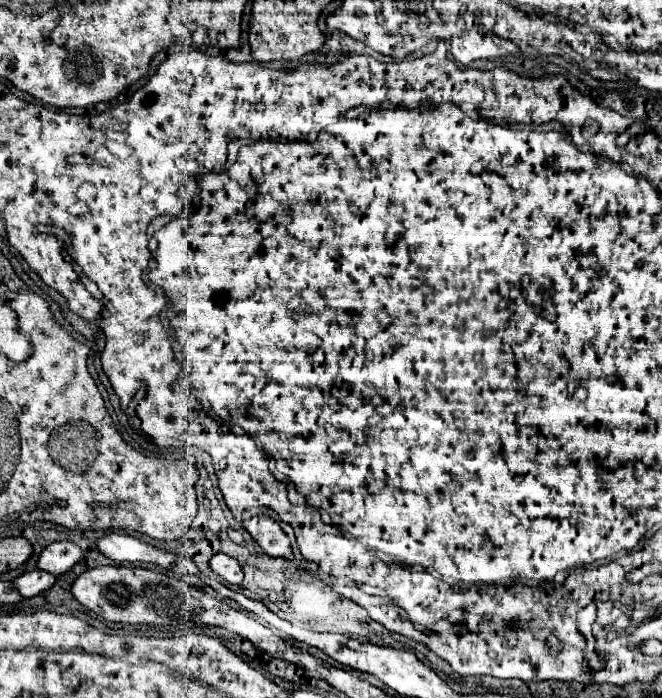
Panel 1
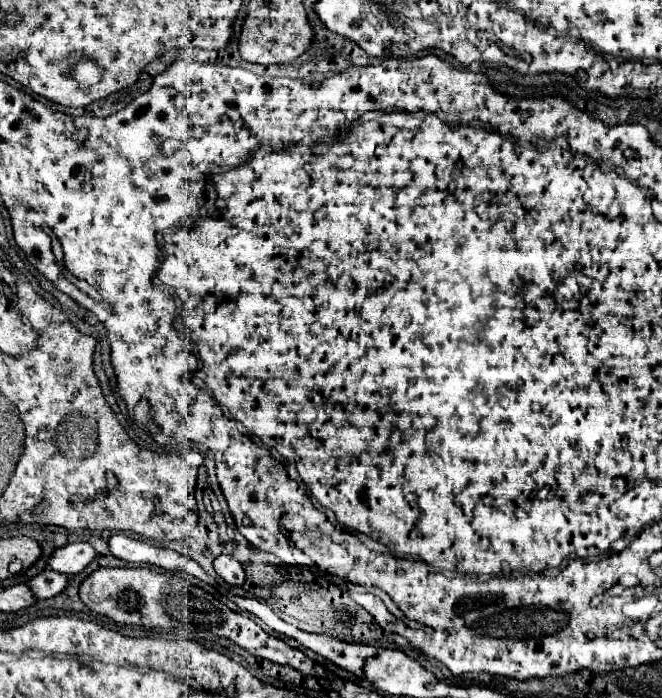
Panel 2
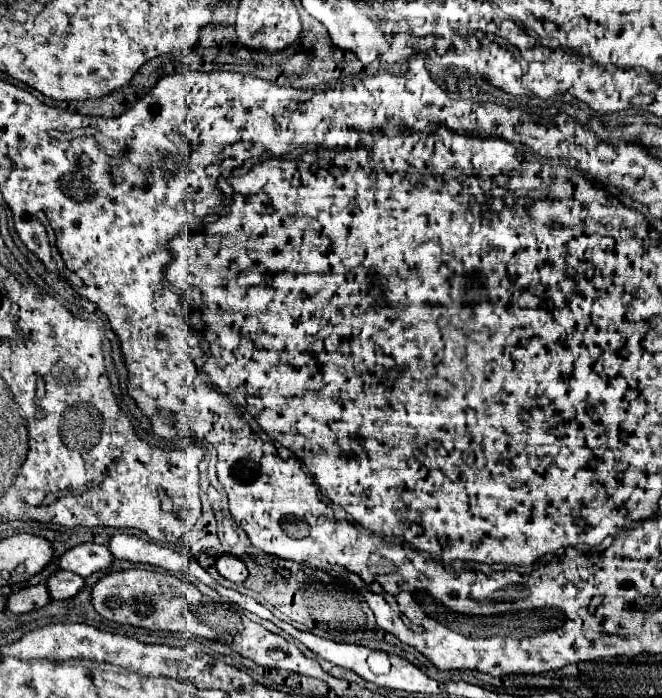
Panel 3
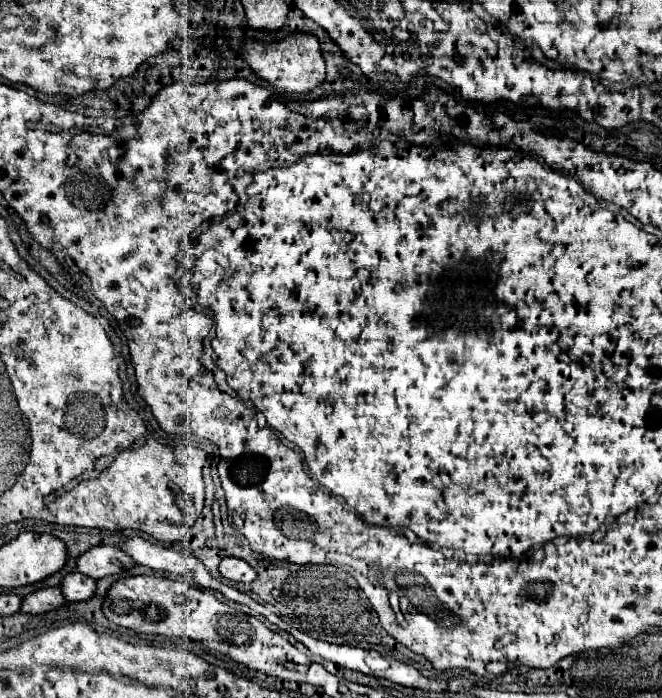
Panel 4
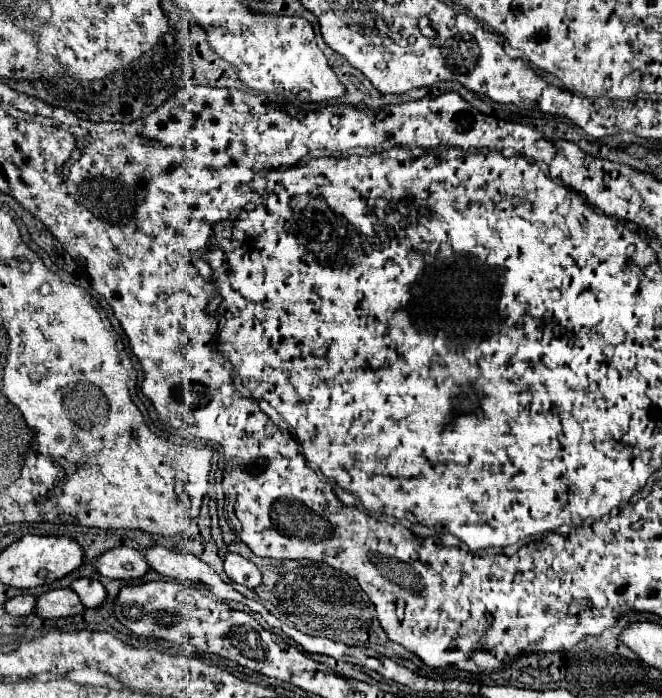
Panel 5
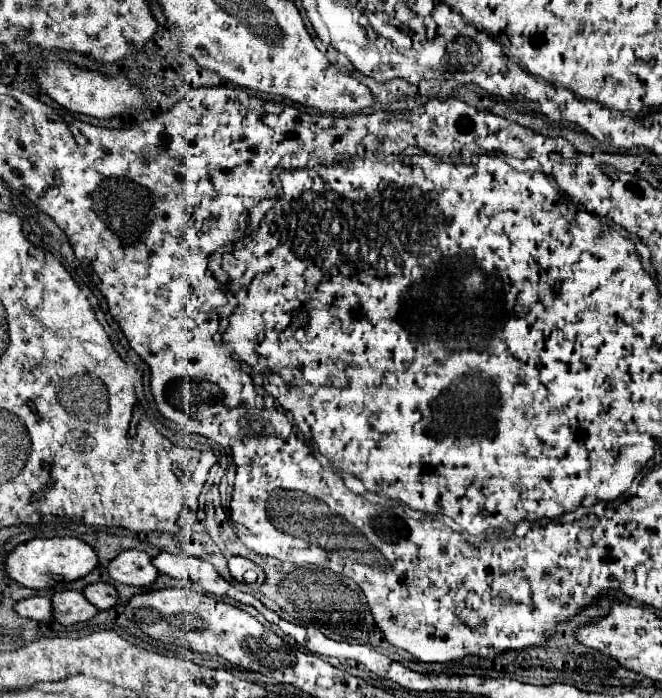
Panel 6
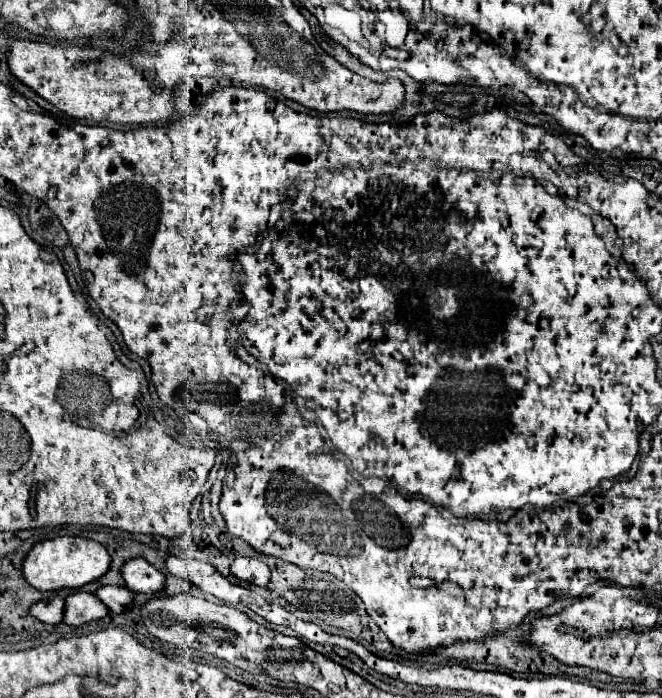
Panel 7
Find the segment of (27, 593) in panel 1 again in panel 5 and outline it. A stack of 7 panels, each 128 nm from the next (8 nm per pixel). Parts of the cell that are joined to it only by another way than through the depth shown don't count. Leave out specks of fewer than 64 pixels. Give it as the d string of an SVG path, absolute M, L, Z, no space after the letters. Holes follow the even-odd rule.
M78 578L78 580L72 582L70 588L78 594L80 602L82 602L86 608L96 608L96 606L100 606L100 604L106 600L106 590L104 590L104 586L102 586L98 580Z

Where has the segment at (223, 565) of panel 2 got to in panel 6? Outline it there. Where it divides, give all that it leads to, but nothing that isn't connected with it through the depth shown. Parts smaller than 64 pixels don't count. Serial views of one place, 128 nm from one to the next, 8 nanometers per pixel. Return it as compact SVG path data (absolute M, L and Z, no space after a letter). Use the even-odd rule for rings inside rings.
M232 556L228 560L228 568L230 568L230 576L238 583L249 584L252 586L258 580L265 580L265 574L262 568L242 556Z

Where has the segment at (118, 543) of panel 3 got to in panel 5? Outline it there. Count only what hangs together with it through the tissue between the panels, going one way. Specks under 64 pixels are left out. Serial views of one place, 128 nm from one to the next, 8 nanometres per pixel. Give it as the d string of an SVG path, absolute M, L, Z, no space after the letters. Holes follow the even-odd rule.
M150 546L144 548L144 560L150 568L154 568L160 576L174 578L180 582L192 582L192 584L206 584L206 586L224 586L222 578L204 564L198 556L188 552L172 552L164 546Z

